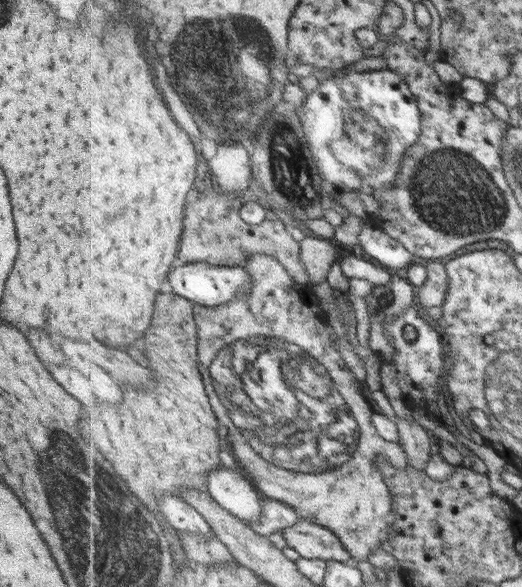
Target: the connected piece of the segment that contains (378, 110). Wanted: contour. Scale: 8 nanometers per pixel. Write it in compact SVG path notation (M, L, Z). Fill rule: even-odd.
M388 67L334 74L306 97L298 110L306 139L321 176L346 192L390 187L401 174L401 163L420 139L420 106L404 76Z

